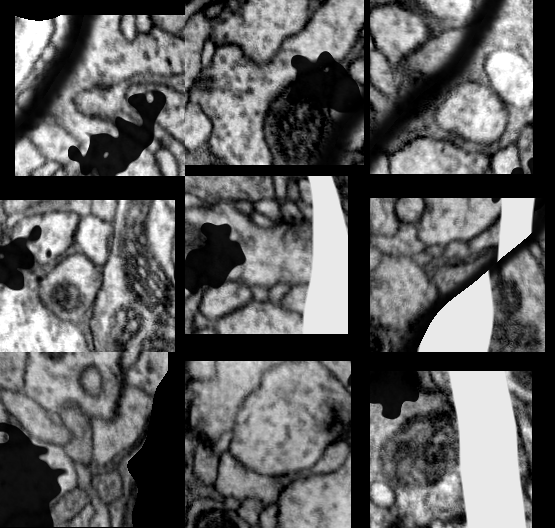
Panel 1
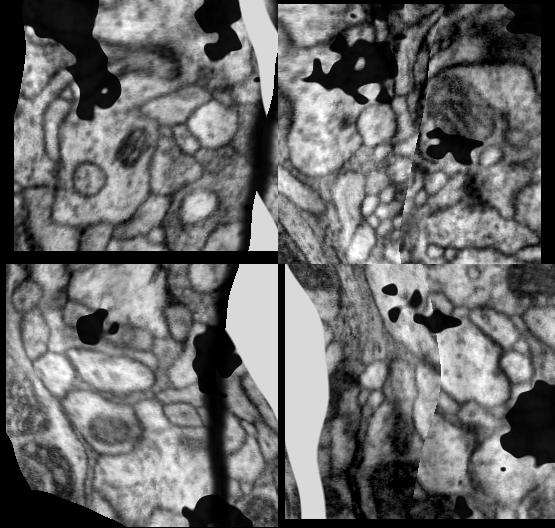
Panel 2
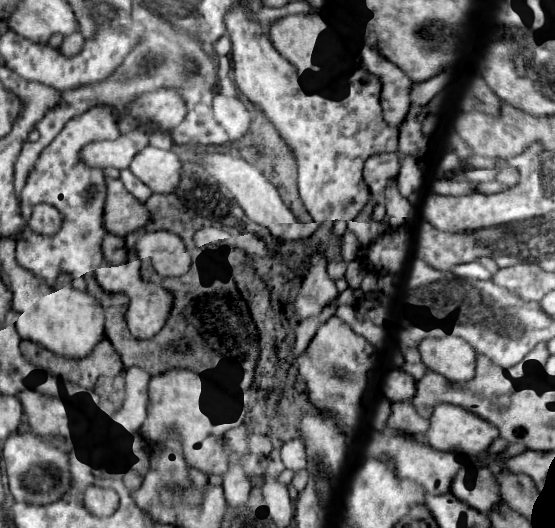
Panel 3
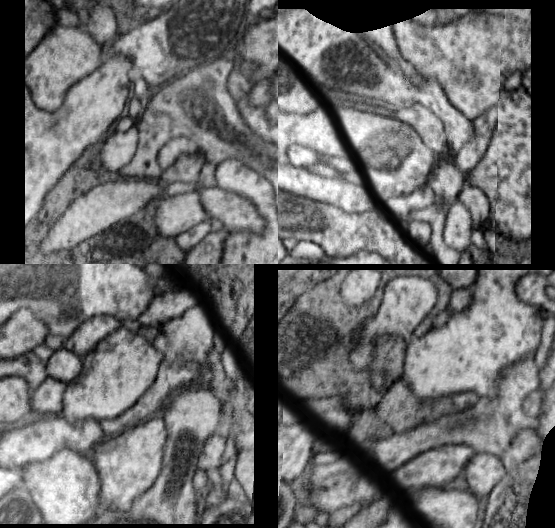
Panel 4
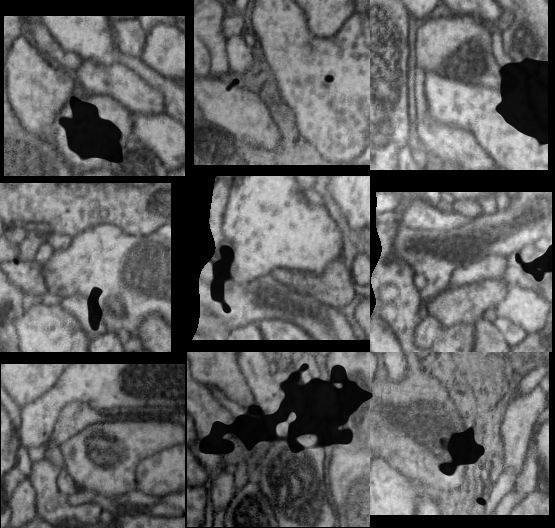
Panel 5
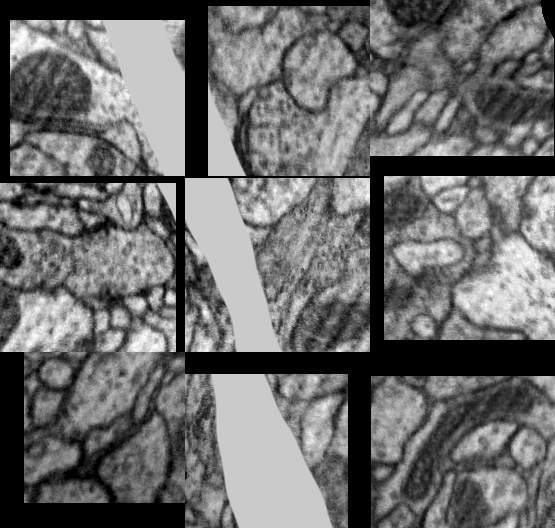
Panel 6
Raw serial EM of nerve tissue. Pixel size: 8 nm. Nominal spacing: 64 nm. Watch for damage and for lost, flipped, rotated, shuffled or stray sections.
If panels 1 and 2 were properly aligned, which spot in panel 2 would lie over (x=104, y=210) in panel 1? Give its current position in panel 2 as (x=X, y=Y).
(x=39, y=343)

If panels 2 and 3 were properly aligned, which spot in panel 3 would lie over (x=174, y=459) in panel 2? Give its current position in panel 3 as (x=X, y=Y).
(x=86, y=513)

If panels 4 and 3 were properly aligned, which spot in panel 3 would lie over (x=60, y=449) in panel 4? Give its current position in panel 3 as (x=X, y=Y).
(x=382, y=465)

